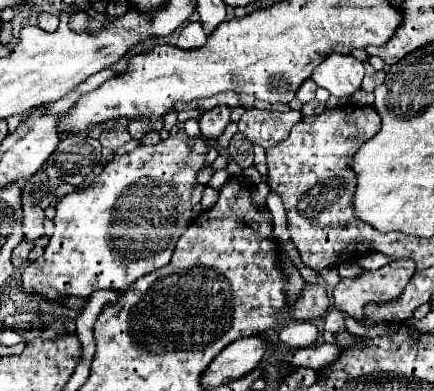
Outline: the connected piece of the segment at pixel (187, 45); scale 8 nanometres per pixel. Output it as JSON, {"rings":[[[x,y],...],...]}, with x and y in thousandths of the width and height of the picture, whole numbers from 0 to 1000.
{"rings":[[[429,59],[415,74],[415,95],[410,95],[406,115],[424,130],[438,130],[438,125],[470,120],[470,110],[475,110],[475,90],[465,79],[465,64],[461,59]]]}

